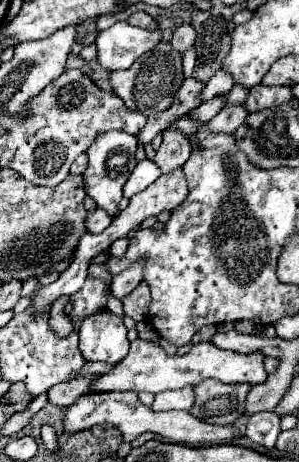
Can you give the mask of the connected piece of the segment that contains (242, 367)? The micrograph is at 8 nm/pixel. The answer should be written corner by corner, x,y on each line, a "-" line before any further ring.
136,339
130,343
128,355
114,365
112,371
100,375
90,383
88,393
106,393
106,391
150,391
160,393
166,389
180,389
184,385
196,385
204,379
218,379
222,383
262,383
266,381
266,371
262,367
262,353
236,353
214,347
214,343
196,343
184,355
168,355
160,345
144,339

